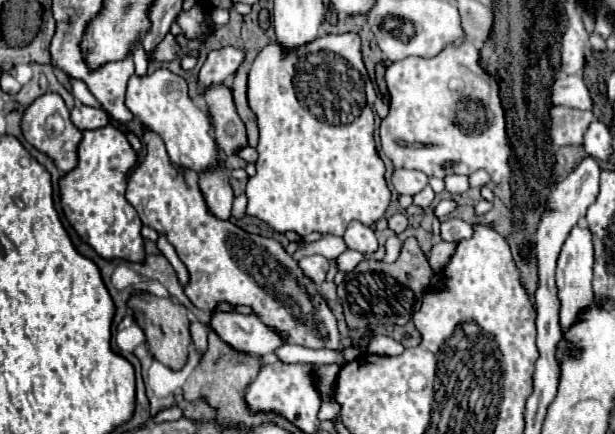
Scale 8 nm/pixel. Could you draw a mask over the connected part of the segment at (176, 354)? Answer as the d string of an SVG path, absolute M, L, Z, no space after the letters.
M137 294L129 300L129 306L137 314L137 324L145 330L147 344L151 354L163 362L171 370L181 370L187 364L189 358L189 344L191 344L191 334L189 334L189 318L187 318L187 308L181 306L179 302L173 302L171 298L159 298L153 294Z

